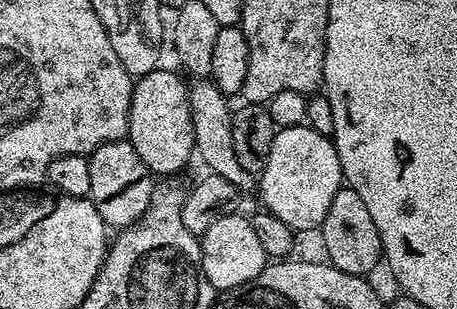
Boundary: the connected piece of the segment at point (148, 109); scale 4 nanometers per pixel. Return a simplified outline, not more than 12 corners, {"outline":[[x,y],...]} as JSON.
{"outline":[[166,67],[138,78],[126,140],[152,174],[195,153],[185,81]]}

